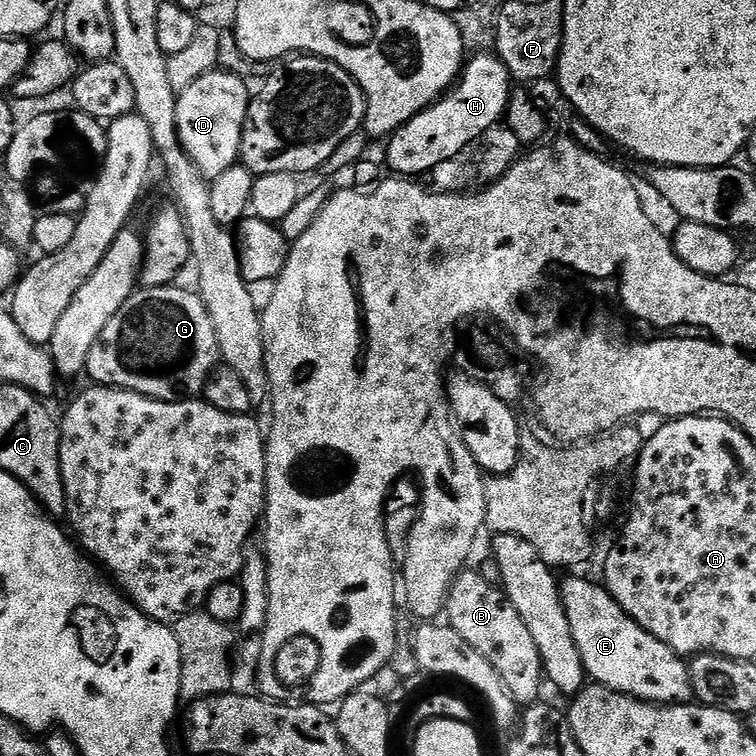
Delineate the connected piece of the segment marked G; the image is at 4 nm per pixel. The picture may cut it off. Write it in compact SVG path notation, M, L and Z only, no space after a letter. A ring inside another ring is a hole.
M145 288L133 292L130 299L110 318L106 330L94 342L86 369L91 383L109 388L125 388L143 396L166 402L178 402L199 397L207 389L212 373L221 363L218 338L214 334L214 322L202 302L199 291L188 288Z

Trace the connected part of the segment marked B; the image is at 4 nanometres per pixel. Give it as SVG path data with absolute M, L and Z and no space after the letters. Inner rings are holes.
M465 570L452 583L446 601L446 623L498 670L498 678L502 678L517 705L531 706L541 699L540 687L545 687L546 677L538 645L507 596L499 587L486 582L479 571Z

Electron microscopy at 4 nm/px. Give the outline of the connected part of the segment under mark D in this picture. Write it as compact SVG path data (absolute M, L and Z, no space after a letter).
M213 70L202 74L176 97L178 136L190 158L211 182L240 160L240 143L250 101L248 84L236 72Z

